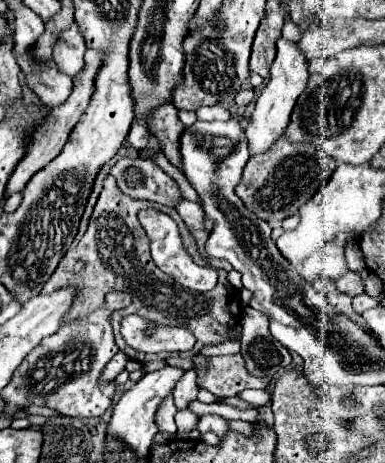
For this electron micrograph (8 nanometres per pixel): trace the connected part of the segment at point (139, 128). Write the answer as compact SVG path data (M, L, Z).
M135 121L133 127L131 127L131 131L129 131L127 145L129 145L131 149L135 149L135 151L143 151L143 149L147 147L147 143L149 143L149 137L147 137L147 135L149 135L147 129Z

